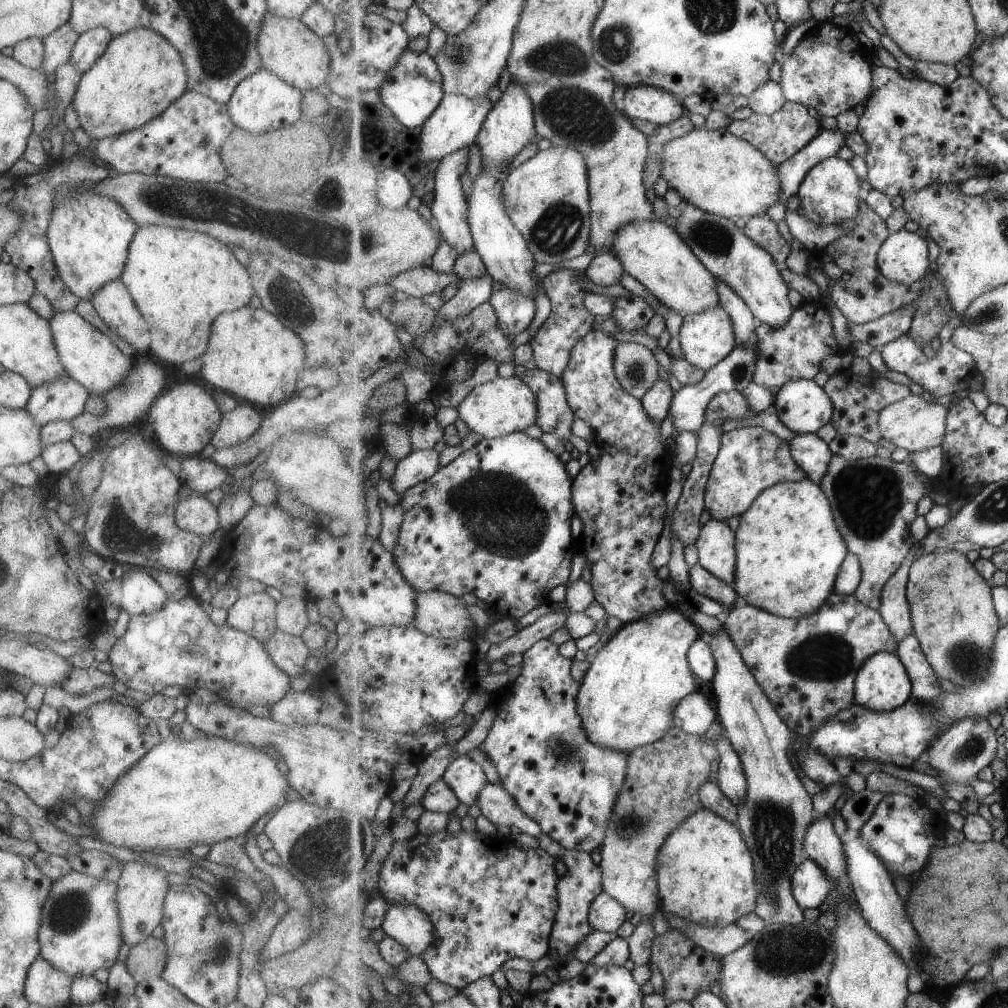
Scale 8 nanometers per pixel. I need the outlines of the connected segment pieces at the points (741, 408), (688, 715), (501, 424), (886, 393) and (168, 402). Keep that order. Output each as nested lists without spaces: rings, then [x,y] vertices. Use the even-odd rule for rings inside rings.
[[[731,391],[719,393],[705,410],[705,422],[721,422],[729,419],[745,420],[755,416],[749,409],[749,403],[743,393]]]
[[[697,690],[688,694],[680,703],[677,709],[675,709],[675,727],[683,727],[688,733],[696,735],[704,735],[712,724],[715,724],[719,720],[718,710],[715,704],[709,700],[702,692]]]
[[[519,377],[502,378],[475,386],[457,407],[459,417],[471,431],[482,437],[493,438],[513,434],[536,424],[539,418],[538,396]]]
[[[839,372],[839,374],[832,374],[825,382],[823,390],[831,396],[831,402],[834,404],[835,414],[832,423],[838,434],[863,437],[875,444],[883,437],[880,429],[880,412],[891,403],[911,395],[911,390],[907,386],[891,383],[874,373],[858,375]]]
[[[182,383],[159,394],[147,410],[147,422],[155,436],[155,444],[165,454],[183,458],[200,454],[209,444],[212,434],[217,428],[221,413],[206,390],[190,383]]]

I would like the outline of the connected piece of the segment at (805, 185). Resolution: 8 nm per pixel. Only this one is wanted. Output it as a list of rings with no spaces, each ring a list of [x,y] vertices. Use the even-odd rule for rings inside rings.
[[[839,156],[829,157],[814,166],[803,180],[797,194],[801,203],[799,214],[822,226],[837,225],[847,218],[855,219],[862,204],[859,192],[861,192],[861,178],[857,176],[855,168],[849,161],[842,160]]]

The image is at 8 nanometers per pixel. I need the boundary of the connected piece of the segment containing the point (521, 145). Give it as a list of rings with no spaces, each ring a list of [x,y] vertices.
[[[510,80],[493,110],[487,115],[476,142],[482,149],[481,164],[487,169],[513,163],[518,154],[539,136],[536,131],[534,102],[523,85]]]

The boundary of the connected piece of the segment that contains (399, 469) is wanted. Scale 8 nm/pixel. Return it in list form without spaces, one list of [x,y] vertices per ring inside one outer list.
[[[421,449],[395,464],[396,471],[390,483],[392,496],[401,497],[406,490],[430,479],[441,468],[439,456],[437,450]]]

